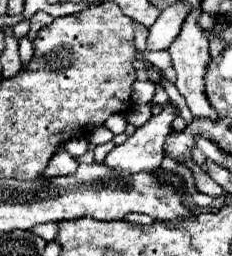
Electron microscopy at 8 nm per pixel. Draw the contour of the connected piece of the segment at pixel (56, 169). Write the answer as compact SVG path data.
M59 149L59 151L53 155L53 159L47 163L47 167L45 167L45 171L43 171L41 175L43 175L43 177L71 175L71 173L75 173L77 165L79 165L79 163L77 163L65 149Z

